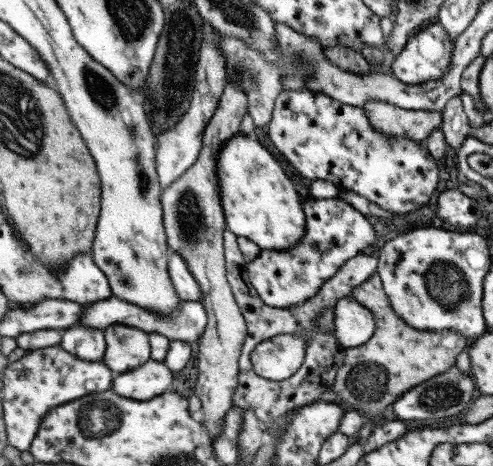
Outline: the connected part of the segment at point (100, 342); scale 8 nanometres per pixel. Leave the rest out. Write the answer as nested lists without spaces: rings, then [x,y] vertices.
[[[78,324],[64,330],[60,346],[64,351],[90,362],[102,361],[106,351],[105,337],[100,329]]]

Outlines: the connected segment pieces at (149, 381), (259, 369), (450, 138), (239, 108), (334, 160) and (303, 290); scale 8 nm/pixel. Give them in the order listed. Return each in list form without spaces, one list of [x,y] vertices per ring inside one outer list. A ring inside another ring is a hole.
[[[150,358],[134,370],[115,374],[112,390],[126,398],[150,399],[166,393],[173,377],[164,361]]]
[[[282,334],[256,346],[251,363],[256,374],[271,381],[285,380],[303,364],[308,340],[298,334]]]
[[[455,96],[448,101],[448,104],[441,110],[443,121],[441,129],[445,141],[452,148],[458,150],[464,139],[472,133],[473,127],[467,119],[466,113],[462,111],[462,100]]]
[[[236,81],[227,83],[223,90],[220,102],[208,121],[203,132],[203,145],[195,160],[195,163],[188,169],[178,180],[175,180],[168,188],[161,191],[161,203],[163,207],[163,226],[167,237],[167,242],[170,250],[180,255],[184,259],[188,271],[196,282],[200,285],[201,295],[197,300],[204,305],[204,310],[207,314],[206,328],[204,334],[198,343],[198,377],[196,380],[195,394],[200,398],[202,405],[203,418],[200,420],[201,425],[211,436],[211,441],[221,431],[223,425],[223,418],[226,413],[234,408],[233,394],[236,390],[236,385],[239,383],[239,358],[241,349],[247,336],[247,324],[245,318],[240,312],[239,306],[235,301],[235,296],[231,291],[231,286],[227,282],[225,270],[225,252],[223,249],[223,235],[226,229],[226,217],[222,211],[222,201],[220,201],[220,191],[218,184],[218,177],[215,171],[215,164],[217,161],[217,154],[228,142],[230,138],[241,132],[240,122],[244,115],[248,113],[248,97],[241,89],[241,86]]]
[[[283,90],[275,100],[272,118],[268,123],[272,144],[284,155],[300,174],[310,180],[328,180],[339,188],[353,190],[356,194],[378,204],[388,213],[404,215],[414,212],[429,202],[438,186],[438,162],[422,143],[404,137],[387,137],[369,122],[363,107],[344,104],[328,95],[304,90]]]
[[[309,197],[302,200],[304,215],[306,215],[306,234],[302,244],[292,246],[292,250],[261,250],[253,262],[247,264],[248,280],[259,294],[259,297],[268,305],[277,309],[285,309],[299,305],[312,298],[348,260],[364,254],[364,249],[371,249],[379,238],[380,227],[367,220],[367,216],[349,206],[344,200],[335,198],[316,199]]]

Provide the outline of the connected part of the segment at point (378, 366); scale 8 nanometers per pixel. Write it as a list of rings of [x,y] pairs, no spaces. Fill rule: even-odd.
[[[377,271],[366,282],[356,286],[351,296],[361,305],[367,306],[368,310],[372,310],[373,317],[376,318],[376,330],[373,330],[374,334],[366,344],[346,350],[331,390],[338,394],[338,401],[344,400],[348,406],[365,416],[364,426],[356,435],[349,437],[351,443],[364,444],[376,425],[374,416],[381,416],[407,390],[452,368],[458,354],[467,348],[468,342],[462,334],[456,335],[449,331],[424,332],[401,321],[391,307]]]

